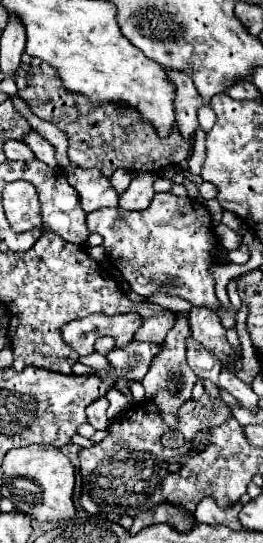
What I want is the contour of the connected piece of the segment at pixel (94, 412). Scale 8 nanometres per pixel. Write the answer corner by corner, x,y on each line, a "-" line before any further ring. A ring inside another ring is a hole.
97,399
95,403
91,403
87,407
87,423
93,425
95,429
107,429
107,425
109,425
109,419
105,415
107,405
109,405
107,399

